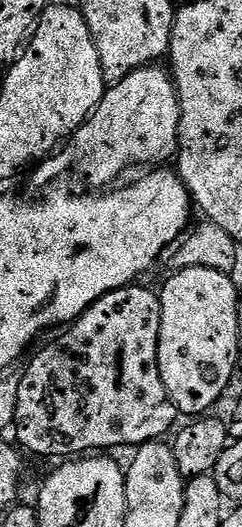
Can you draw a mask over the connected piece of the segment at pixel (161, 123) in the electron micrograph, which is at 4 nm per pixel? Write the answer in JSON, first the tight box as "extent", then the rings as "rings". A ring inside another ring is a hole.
{"extent":[34,64,181,188],"rings":[[[152,64],[135,70],[125,80],[108,85],[106,87],[101,104],[87,117],[86,122],[71,135],[69,141],[50,158],[43,159],[34,167],[35,182],[43,186],[62,174],[67,174],[76,166],[87,177],[88,187],[107,188],[118,183],[126,170],[134,166],[147,166],[143,168],[155,168],[165,164],[169,158],[174,159],[177,154],[179,141],[179,125],[181,124],[181,104],[179,103],[179,91],[175,89],[175,79],[170,69],[162,65]]]}

